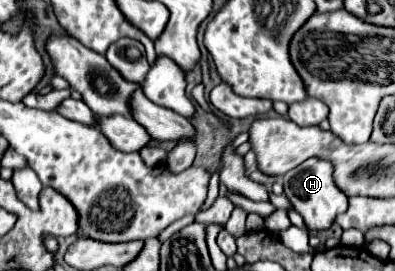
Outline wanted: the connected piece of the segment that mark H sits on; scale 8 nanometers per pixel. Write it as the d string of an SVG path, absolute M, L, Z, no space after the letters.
M311 157L311 159L303 161L301 165L293 167L291 171L287 171L283 175L283 187L285 187L285 195L293 203L295 211L301 213L301 217L305 219L309 229L315 229L315 231L329 229L333 225L335 215L339 215L347 209L347 195L335 185L333 165L319 157Z

